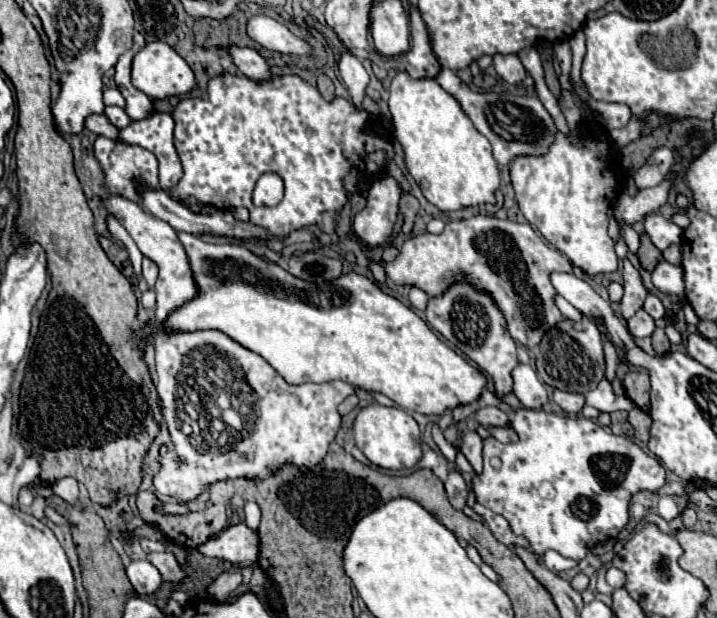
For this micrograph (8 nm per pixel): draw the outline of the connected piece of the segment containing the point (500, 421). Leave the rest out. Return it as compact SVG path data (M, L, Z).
M486 407L480 409L476 413L476 421L482 425L490 425L490 427L510 427L510 419L504 411L496 409L496 407Z

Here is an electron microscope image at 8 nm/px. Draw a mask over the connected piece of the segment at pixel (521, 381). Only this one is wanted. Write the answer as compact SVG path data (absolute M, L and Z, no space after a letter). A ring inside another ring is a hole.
M518 363L512 371L512 379L514 379L514 387L512 393L516 395L516 399L528 407L528 409L542 409L548 403L548 393L544 383L538 379L536 371L526 365L526 363Z

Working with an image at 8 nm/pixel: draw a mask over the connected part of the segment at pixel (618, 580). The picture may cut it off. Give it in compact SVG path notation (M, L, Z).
M610 567L610 569L606 571L606 581L608 581L608 585L612 585L612 587L624 587L626 575L624 575L620 569Z

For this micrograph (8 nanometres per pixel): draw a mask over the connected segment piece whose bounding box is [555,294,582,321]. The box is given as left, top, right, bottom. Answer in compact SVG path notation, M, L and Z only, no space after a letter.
M557 294L555 297L555 303L564 317L572 319L574 321L580 321L582 318L582 313L573 307L562 296Z

